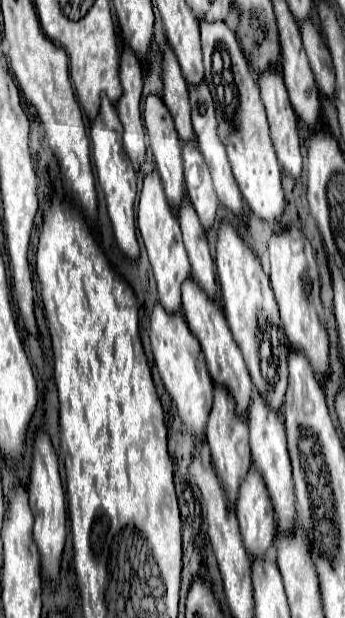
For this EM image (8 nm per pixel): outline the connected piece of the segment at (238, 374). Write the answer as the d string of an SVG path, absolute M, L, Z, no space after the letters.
M187 278L187 282L183 282L183 314L185 320L191 328L191 332L195 334L195 338L199 340L205 360L207 360L207 368L211 378L217 384L223 384L235 398L237 402L237 412L239 414L247 414L247 408L251 404L251 394L253 394L253 382L249 376L249 370L245 366L243 354L237 346L237 342L231 336L231 330L227 326L225 314L221 310L221 306L217 302L213 302L211 298L207 298L207 294L203 294L203 290L199 290L199 284L193 278Z

